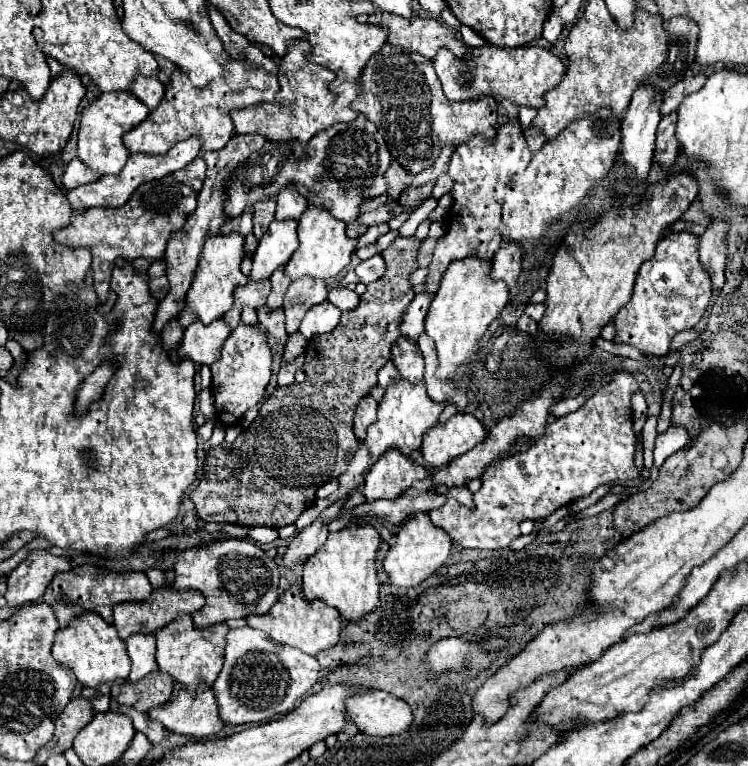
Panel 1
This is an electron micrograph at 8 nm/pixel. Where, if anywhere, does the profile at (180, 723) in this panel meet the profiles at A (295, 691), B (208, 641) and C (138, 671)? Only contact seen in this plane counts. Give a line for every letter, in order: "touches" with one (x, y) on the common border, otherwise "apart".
A: touches (217, 706)
B: touches (197, 691)
C: apart

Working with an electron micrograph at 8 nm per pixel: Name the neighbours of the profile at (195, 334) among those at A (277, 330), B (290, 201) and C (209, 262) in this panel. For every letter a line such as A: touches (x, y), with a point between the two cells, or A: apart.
A: apart
B: apart
C: touches (209, 323)

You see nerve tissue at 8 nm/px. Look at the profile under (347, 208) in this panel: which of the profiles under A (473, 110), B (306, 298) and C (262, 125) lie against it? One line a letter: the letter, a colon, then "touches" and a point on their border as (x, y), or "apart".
A: touches (378, 132)
B: apart
C: touches (330, 126)

